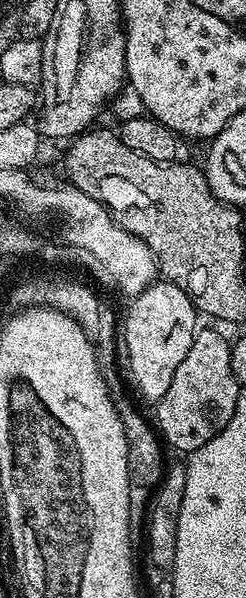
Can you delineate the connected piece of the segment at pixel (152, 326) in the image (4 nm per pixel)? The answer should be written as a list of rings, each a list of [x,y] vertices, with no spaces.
[[[167,280],[153,282],[141,294],[135,295],[131,302],[132,307],[129,308],[128,315],[125,318],[123,315],[122,318],[122,350],[123,353],[124,350],[128,353],[126,378],[133,391],[136,389],[149,404],[155,404],[162,396],[166,396],[166,388],[170,388],[170,380],[174,380],[174,372],[178,372],[178,364],[182,364],[186,352],[190,352],[190,344],[198,329],[198,323],[196,323],[198,311],[191,300],[189,291]]]

